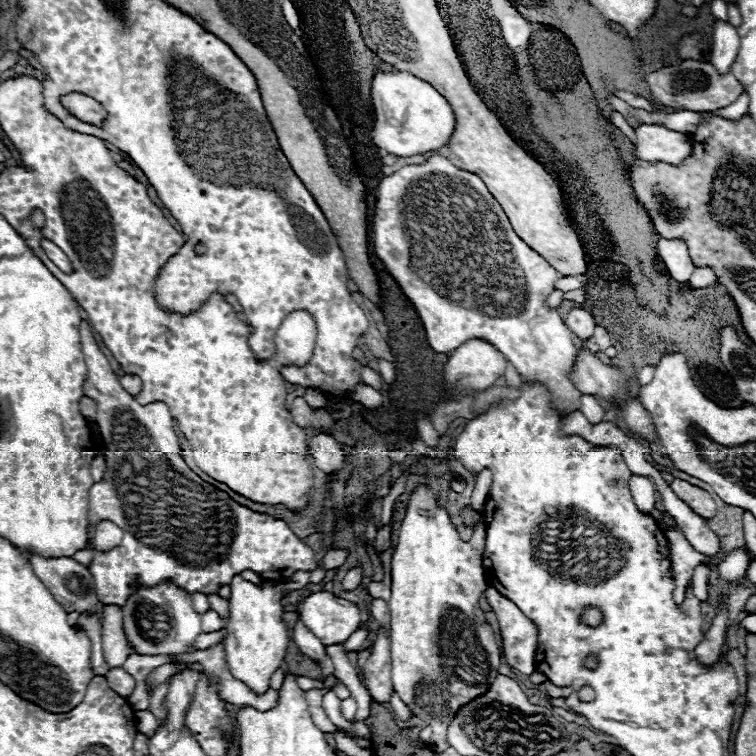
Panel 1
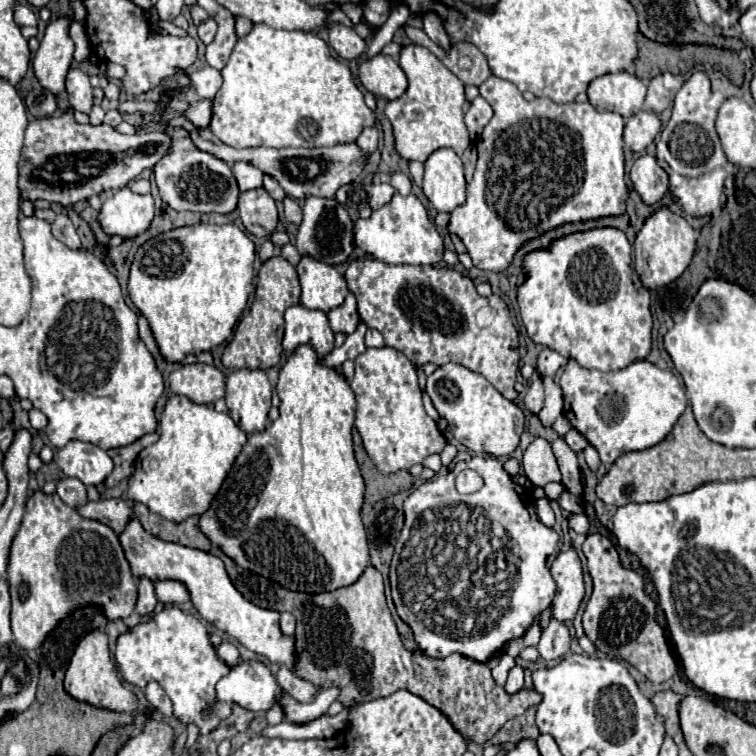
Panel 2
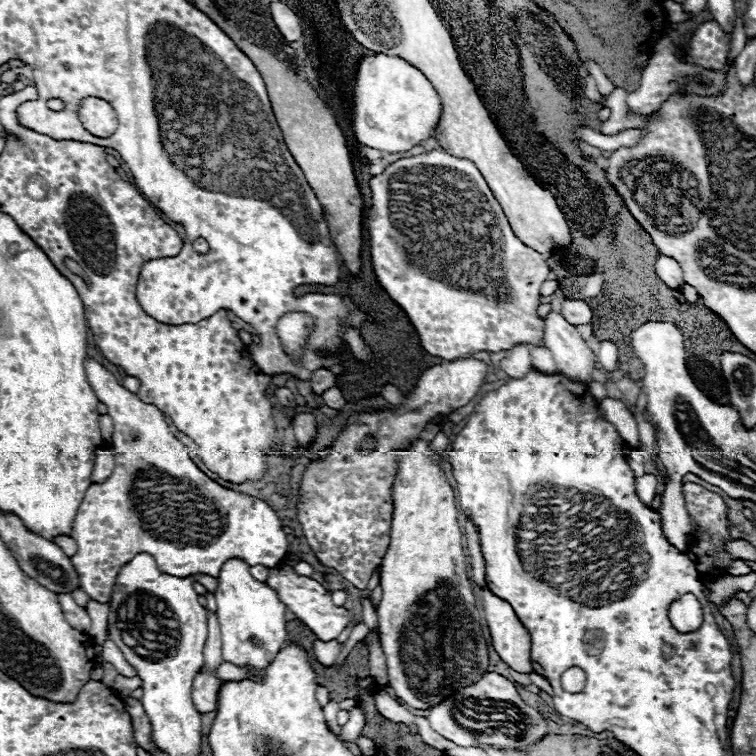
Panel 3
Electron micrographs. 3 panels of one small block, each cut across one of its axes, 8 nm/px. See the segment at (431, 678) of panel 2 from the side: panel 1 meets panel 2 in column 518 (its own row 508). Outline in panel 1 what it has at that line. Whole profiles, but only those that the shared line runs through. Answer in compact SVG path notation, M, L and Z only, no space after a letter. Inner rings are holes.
M678 478L672 480L670 488L672 488L672 492L674 492L680 500L684 500L684 502L686 502L696 514L700 514L702 518L712 518L712 516L716 514L716 504L714 504L712 496L710 496L706 490L702 490L702 488L698 488L698 486L692 486L692 484L688 484L686 480L678 480Z

